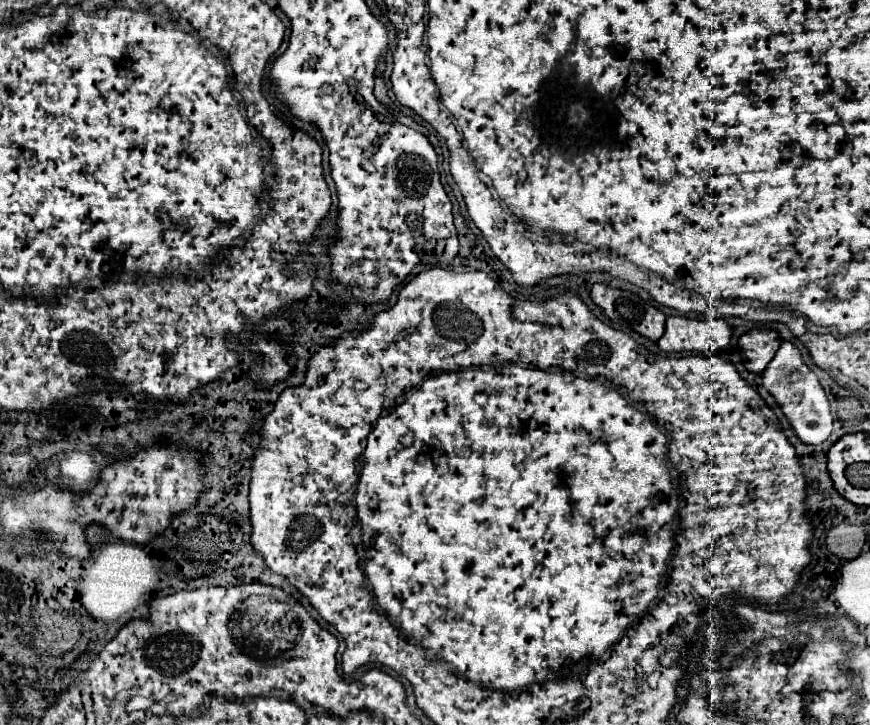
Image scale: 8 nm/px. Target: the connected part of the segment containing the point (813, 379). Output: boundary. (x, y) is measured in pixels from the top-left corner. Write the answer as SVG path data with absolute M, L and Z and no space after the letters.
M782 341L776 357L768 363L768 367L762 373L762 385L768 389L768 393L774 395L776 403L782 407L784 415L788 417L792 429L804 443L820 445L830 437L834 419L832 419L828 397L816 373L804 363L800 349L792 341Z

